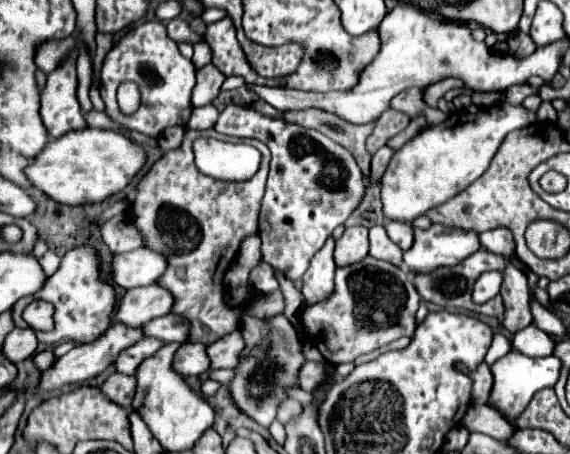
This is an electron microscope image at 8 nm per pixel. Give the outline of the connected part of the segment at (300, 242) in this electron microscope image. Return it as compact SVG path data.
M228 105L214 129L232 137L260 139L272 151L270 183L266 185L258 221L262 259L282 271L290 281L302 279L312 255L354 213L364 197L364 177L352 153L320 131L304 129L284 119L270 119L240 105Z

